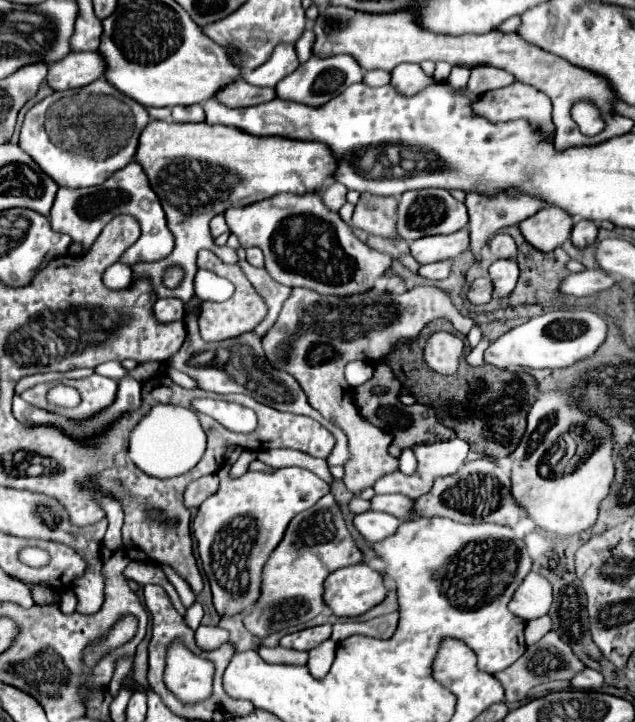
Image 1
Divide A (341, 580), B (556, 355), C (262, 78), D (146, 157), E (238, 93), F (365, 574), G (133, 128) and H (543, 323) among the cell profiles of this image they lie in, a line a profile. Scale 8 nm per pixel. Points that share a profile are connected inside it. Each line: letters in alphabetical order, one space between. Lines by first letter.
A F
B H
C
D
E
G

